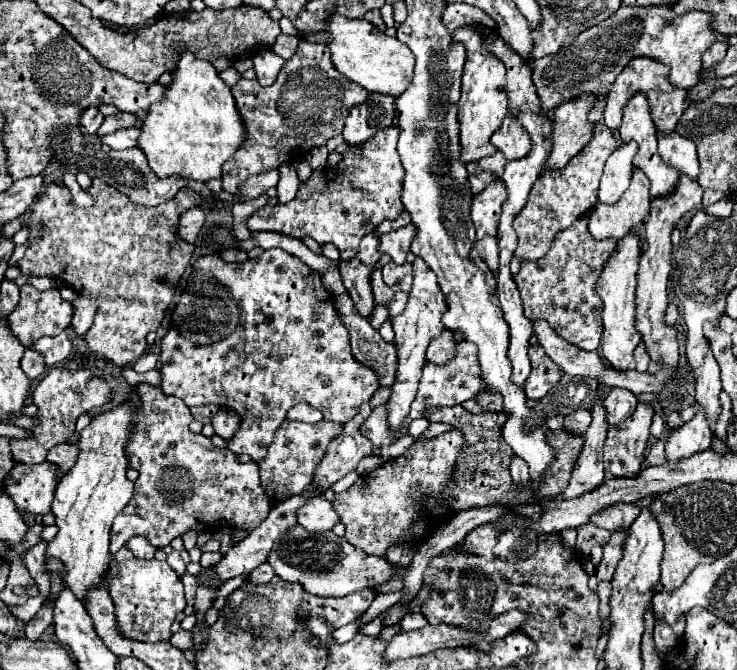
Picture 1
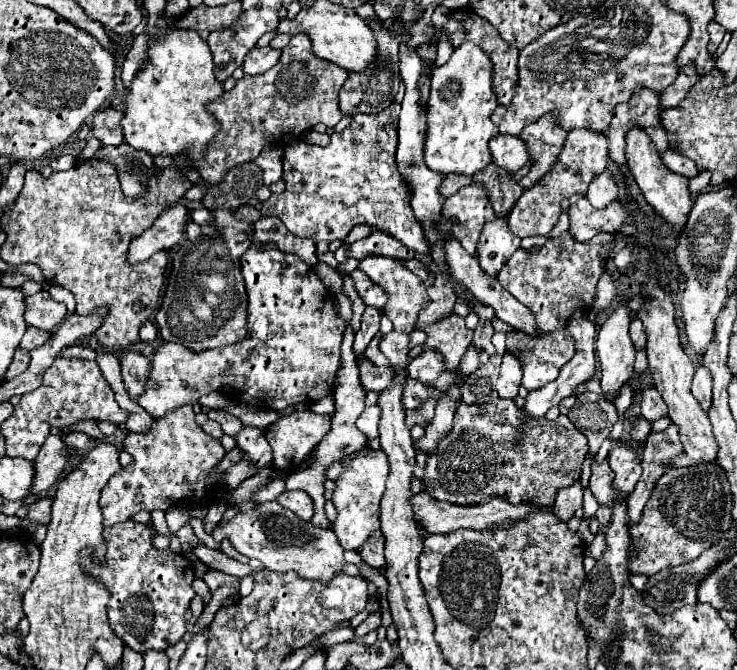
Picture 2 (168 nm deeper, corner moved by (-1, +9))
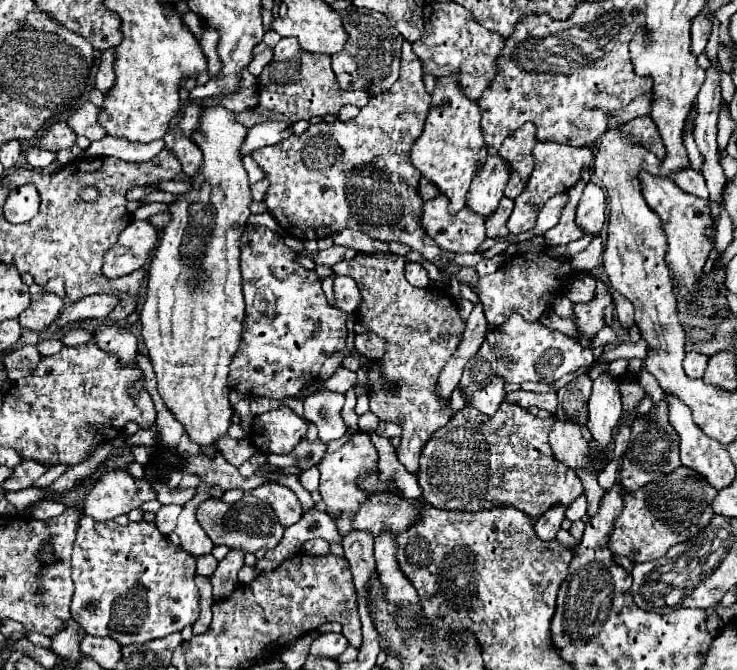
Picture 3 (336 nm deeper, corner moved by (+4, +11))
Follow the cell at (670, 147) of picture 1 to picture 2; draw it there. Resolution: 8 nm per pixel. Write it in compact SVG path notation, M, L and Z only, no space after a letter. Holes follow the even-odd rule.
M667 150L667 152L663 154L663 164L665 164L671 172L681 174L681 176L685 176L685 178L695 178L695 176L699 174L695 162L689 160L689 158L685 158L683 154L677 154L675 150Z

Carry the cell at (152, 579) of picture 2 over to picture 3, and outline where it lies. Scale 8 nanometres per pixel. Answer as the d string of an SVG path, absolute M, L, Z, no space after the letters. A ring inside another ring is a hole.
M82 516L76 542L72 550L72 616L94 636L110 636L122 646L144 644L156 638L164 638L172 632L180 632L186 624L194 624L198 608L198 588L194 584L196 560L182 548L174 546L168 536L162 536L154 522L130 522L126 526L110 522L98 522L90 516Z

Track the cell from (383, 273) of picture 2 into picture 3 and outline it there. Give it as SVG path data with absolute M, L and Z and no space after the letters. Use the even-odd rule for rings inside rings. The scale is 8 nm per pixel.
M362 252L352 260L334 264L332 268L336 276L352 276L362 292L362 304L356 312L358 322L364 324L370 332L388 340L386 356L382 360L384 376L376 384L402 384L398 388L390 388L390 392L384 394L378 394L378 390L370 388L370 410L376 412L382 422L394 422L404 428L400 436L402 444L398 448L398 460L416 474L418 456L426 440L452 416L450 406L442 404L434 396L434 388L438 384L442 366L450 360L462 340L464 320L458 316L456 302L446 296L446 292L412 286L404 276L404 258L398 254Z

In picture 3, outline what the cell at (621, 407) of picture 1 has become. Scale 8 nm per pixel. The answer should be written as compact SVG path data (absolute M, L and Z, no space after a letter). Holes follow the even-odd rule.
M582 376L574 382L570 382L566 388L560 388L558 394L558 410L556 416L562 422L574 422L574 424L588 424L588 400L592 392L592 380L588 376Z

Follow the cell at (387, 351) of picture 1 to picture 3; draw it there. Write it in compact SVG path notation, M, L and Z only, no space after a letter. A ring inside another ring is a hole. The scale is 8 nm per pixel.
M502 402L494 416L464 406L450 418L450 424L438 428L426 442L420 456L418 484L422 498L440 510L484 510L496 506L514 506L540 518L552 504L572 504L584 490L578 474L556 460L548 434L554 418L538 418L528 410Z

